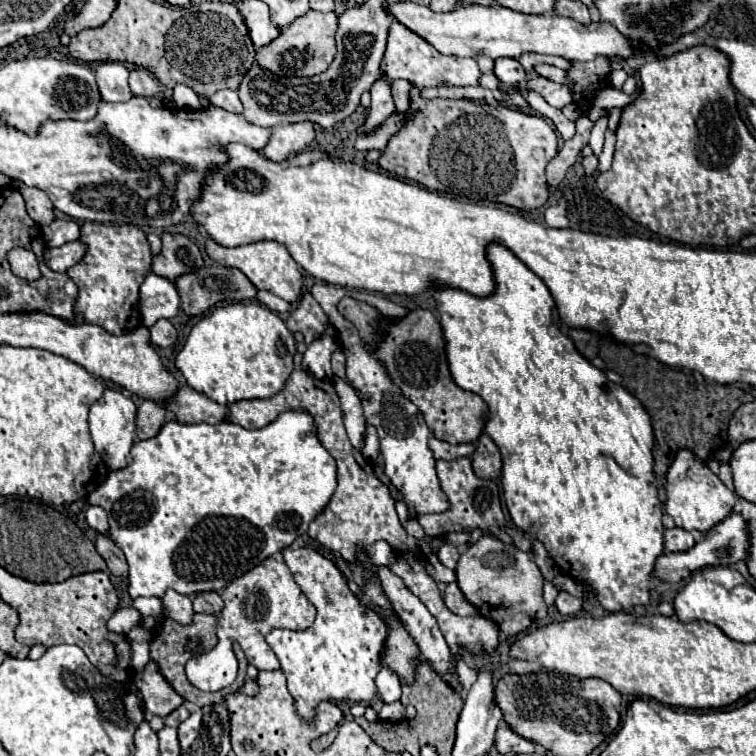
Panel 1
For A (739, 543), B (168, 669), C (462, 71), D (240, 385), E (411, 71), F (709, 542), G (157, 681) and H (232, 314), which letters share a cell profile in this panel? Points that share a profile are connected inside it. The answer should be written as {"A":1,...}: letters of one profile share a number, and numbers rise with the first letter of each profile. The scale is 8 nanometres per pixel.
{"A":1,"B":2,"C":3,"D":4,"E":3,"F":1,"G":5,"H":4}

